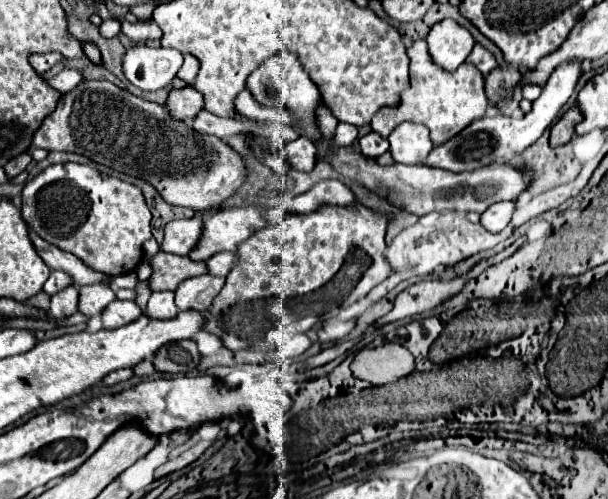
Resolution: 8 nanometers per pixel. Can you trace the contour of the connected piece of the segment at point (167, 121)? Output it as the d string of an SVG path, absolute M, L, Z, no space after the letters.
M86 80L78 84L72 92L64 94L62 102L58 102L58 110L54 110L50 118L46 118L46 122L34 136L34 146L44 150L68 150L84 154L98 164L150 182L166 202L200 212L210 212L214 210L214 206L220 206L220 202L228 200L232 194L238 192L238 188L246 182L248 176L244 156L232 150L230 144L226 144L222 138L196 132L186 122L170 116L164 106L138 98L112 82Z

